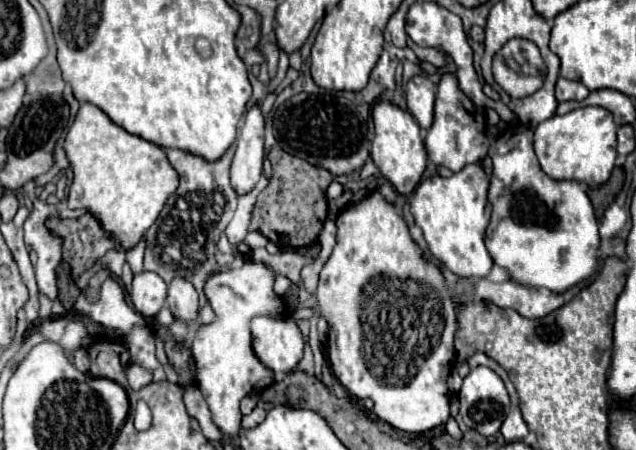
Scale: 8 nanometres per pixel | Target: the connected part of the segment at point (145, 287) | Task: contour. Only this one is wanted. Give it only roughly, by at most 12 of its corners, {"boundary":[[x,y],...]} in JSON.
{"boundary":[[155,272],[133,278],[131,302],[155,318],[167,298],[167,284]]}

